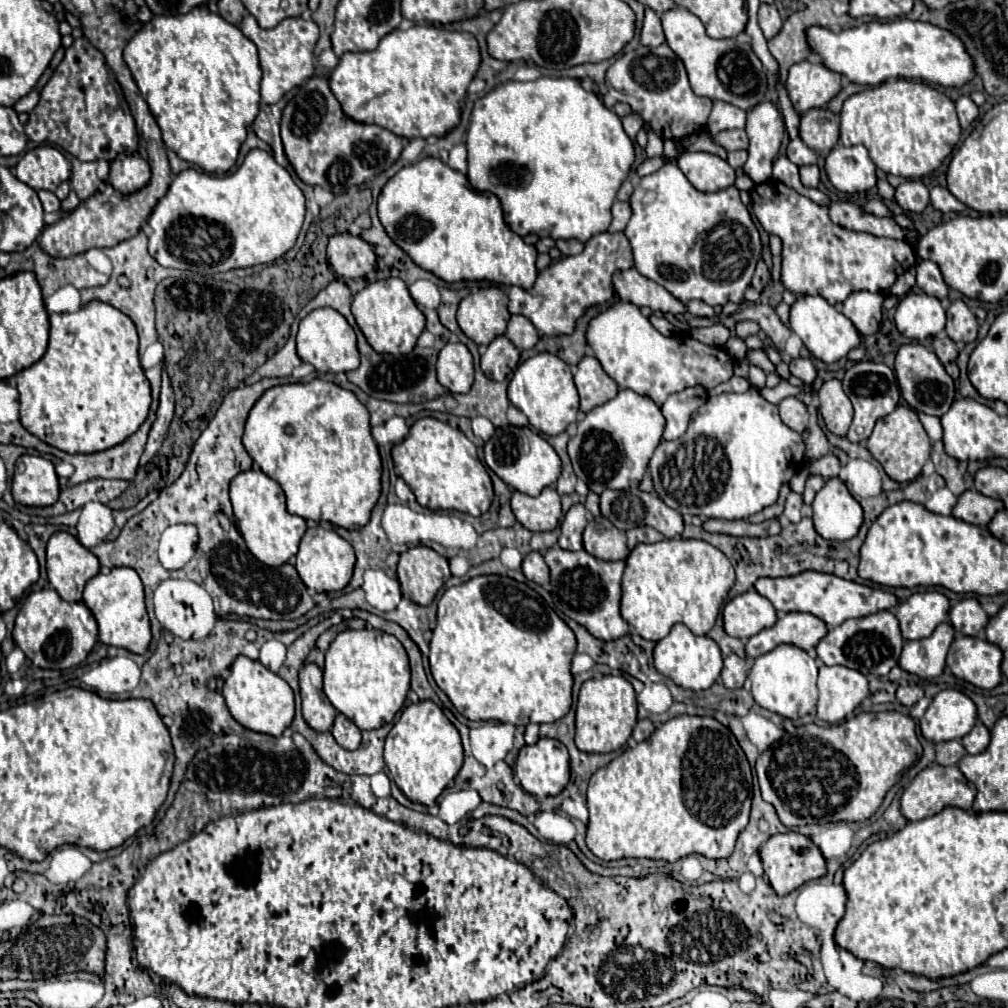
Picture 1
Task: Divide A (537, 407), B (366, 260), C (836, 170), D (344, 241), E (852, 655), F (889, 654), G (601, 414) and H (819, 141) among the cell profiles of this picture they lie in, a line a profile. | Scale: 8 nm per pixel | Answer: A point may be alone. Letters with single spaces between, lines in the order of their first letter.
A
B D
C
E F
G
H

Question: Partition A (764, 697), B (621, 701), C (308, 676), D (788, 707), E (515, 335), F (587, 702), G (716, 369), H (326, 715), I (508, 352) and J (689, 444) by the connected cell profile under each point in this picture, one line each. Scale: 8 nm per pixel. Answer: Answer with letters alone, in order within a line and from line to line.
A D
B F
C H
E
G
I
J

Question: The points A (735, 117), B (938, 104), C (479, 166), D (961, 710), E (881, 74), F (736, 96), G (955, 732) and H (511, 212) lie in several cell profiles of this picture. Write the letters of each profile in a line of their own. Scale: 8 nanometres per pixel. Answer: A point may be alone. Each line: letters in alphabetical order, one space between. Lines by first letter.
A
B
C H
D G
E
F

